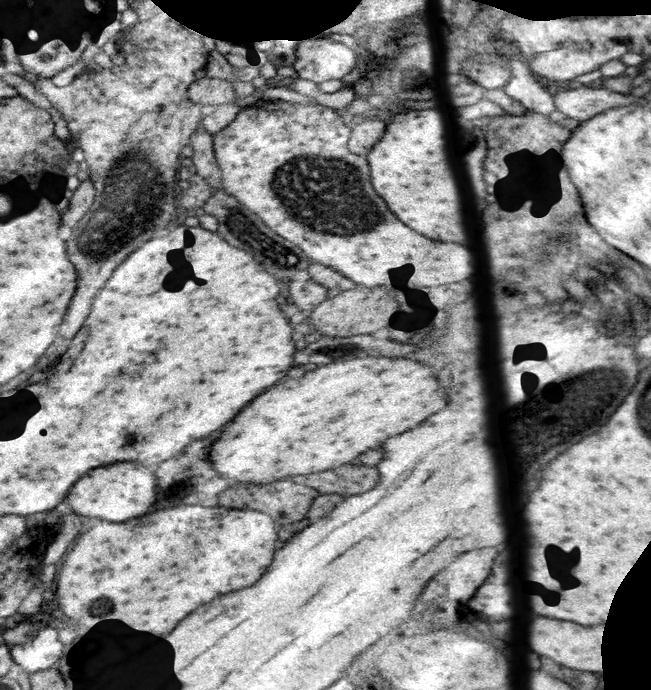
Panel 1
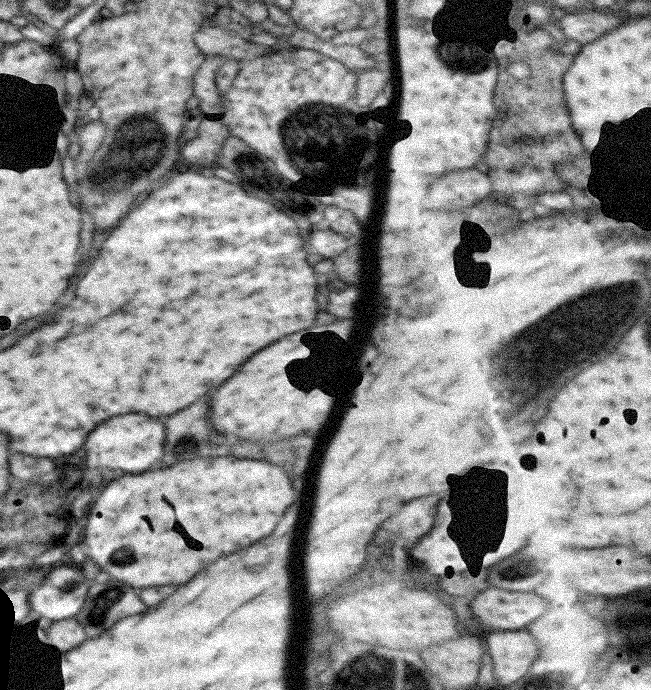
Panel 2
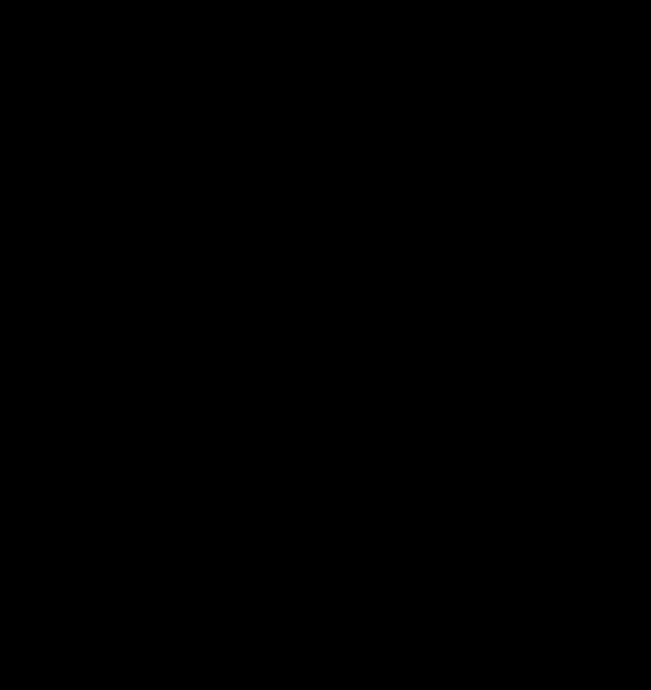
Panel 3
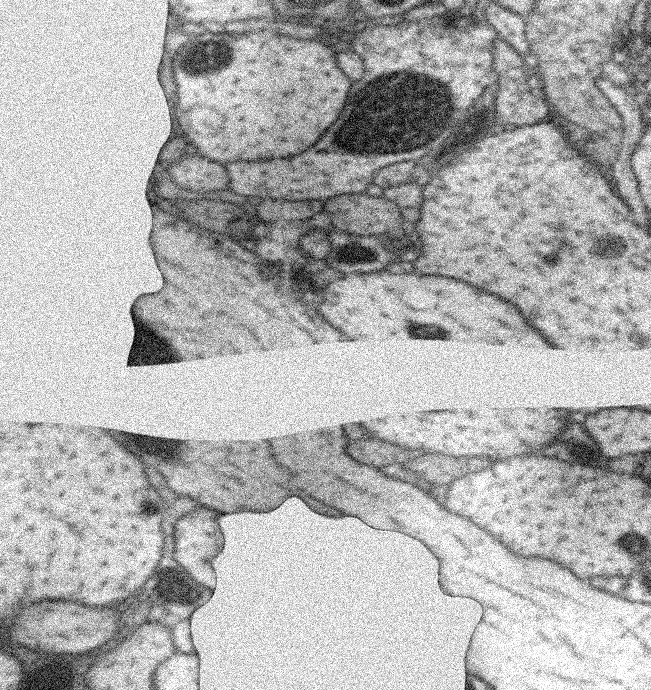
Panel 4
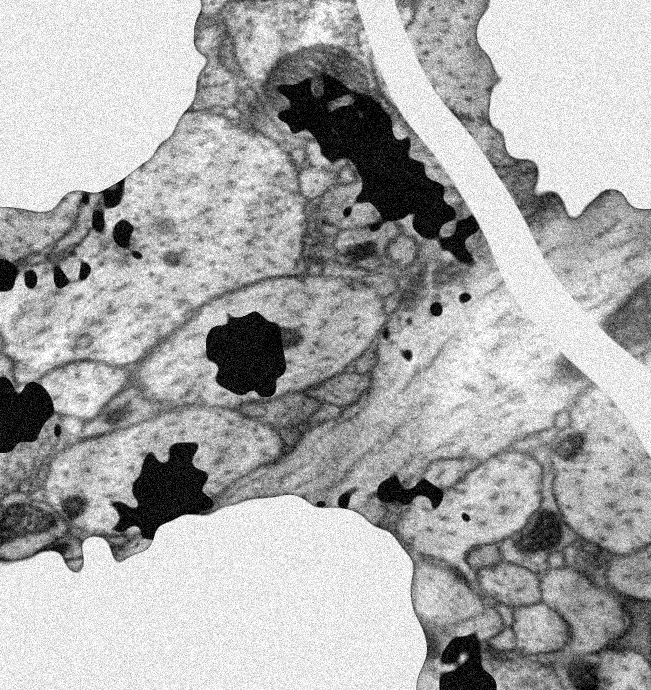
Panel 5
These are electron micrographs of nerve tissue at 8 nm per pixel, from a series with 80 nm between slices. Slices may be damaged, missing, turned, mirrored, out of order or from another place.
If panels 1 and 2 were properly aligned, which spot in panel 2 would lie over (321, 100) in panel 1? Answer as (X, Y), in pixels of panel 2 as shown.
(327, 52)

